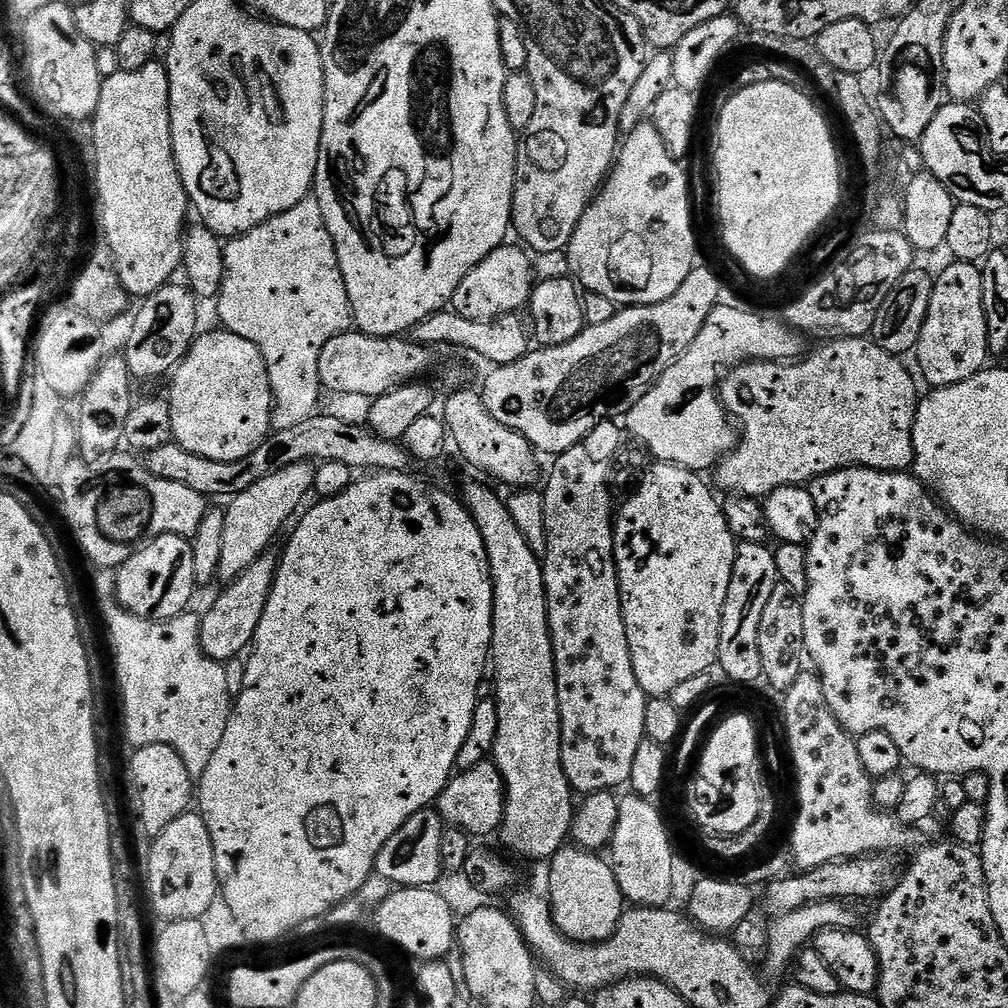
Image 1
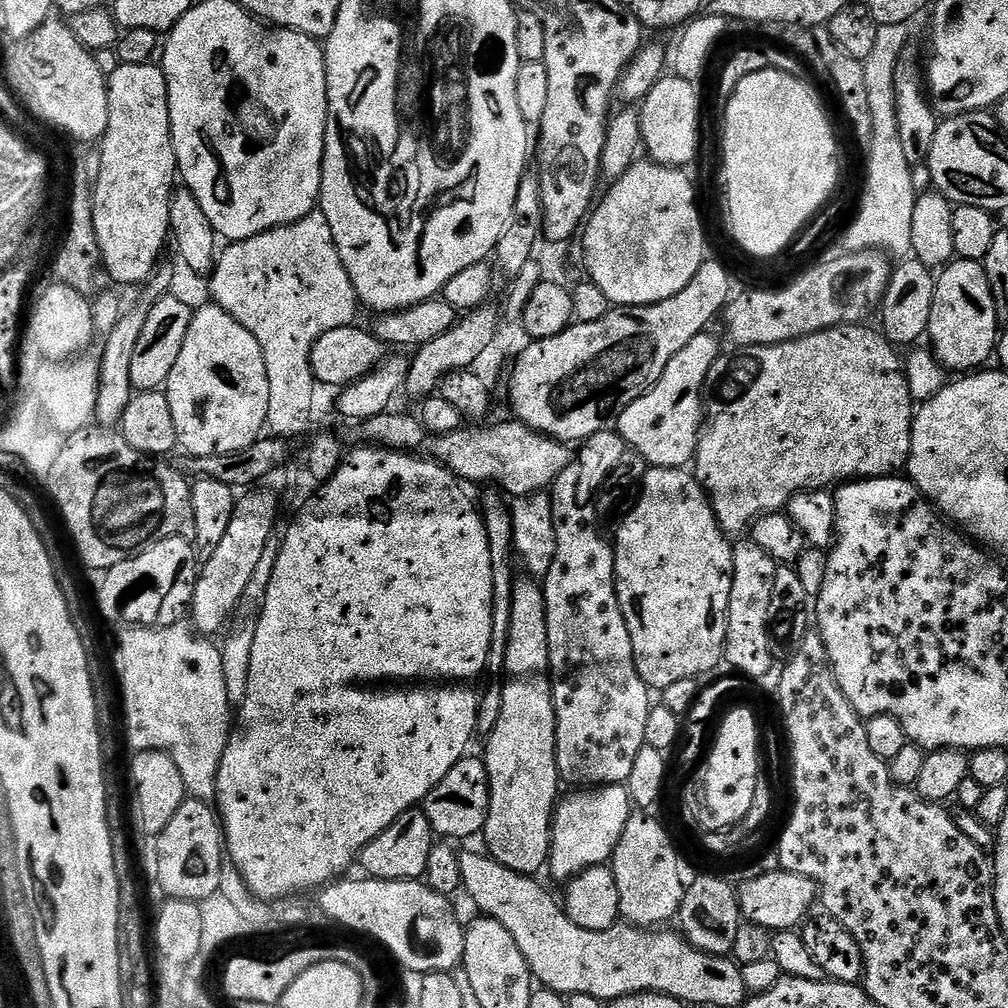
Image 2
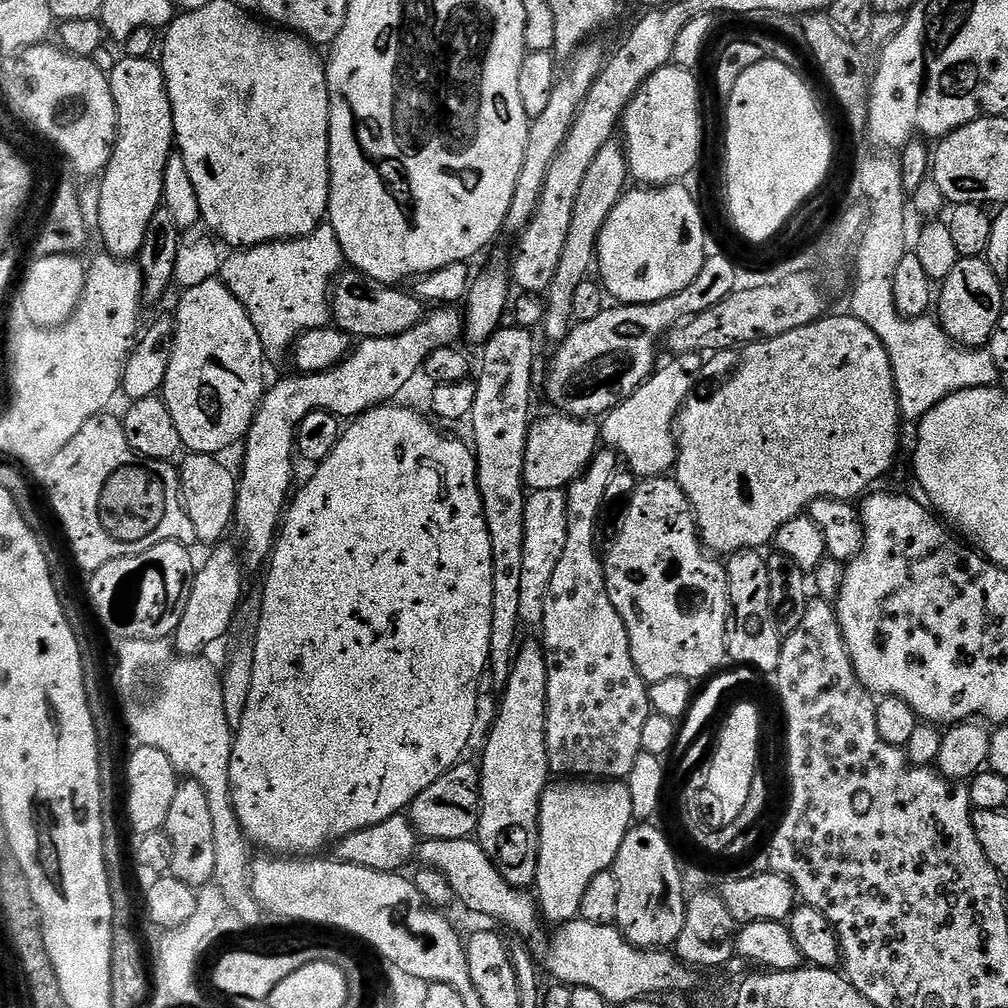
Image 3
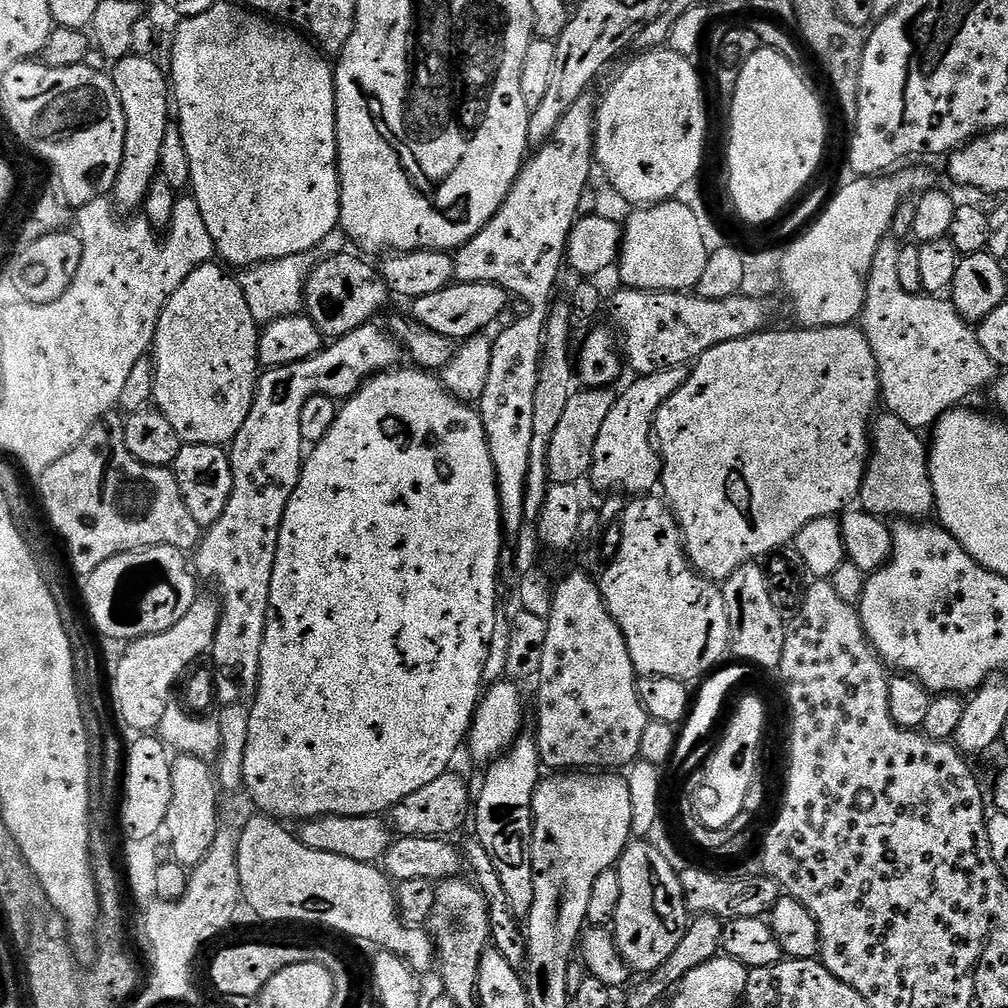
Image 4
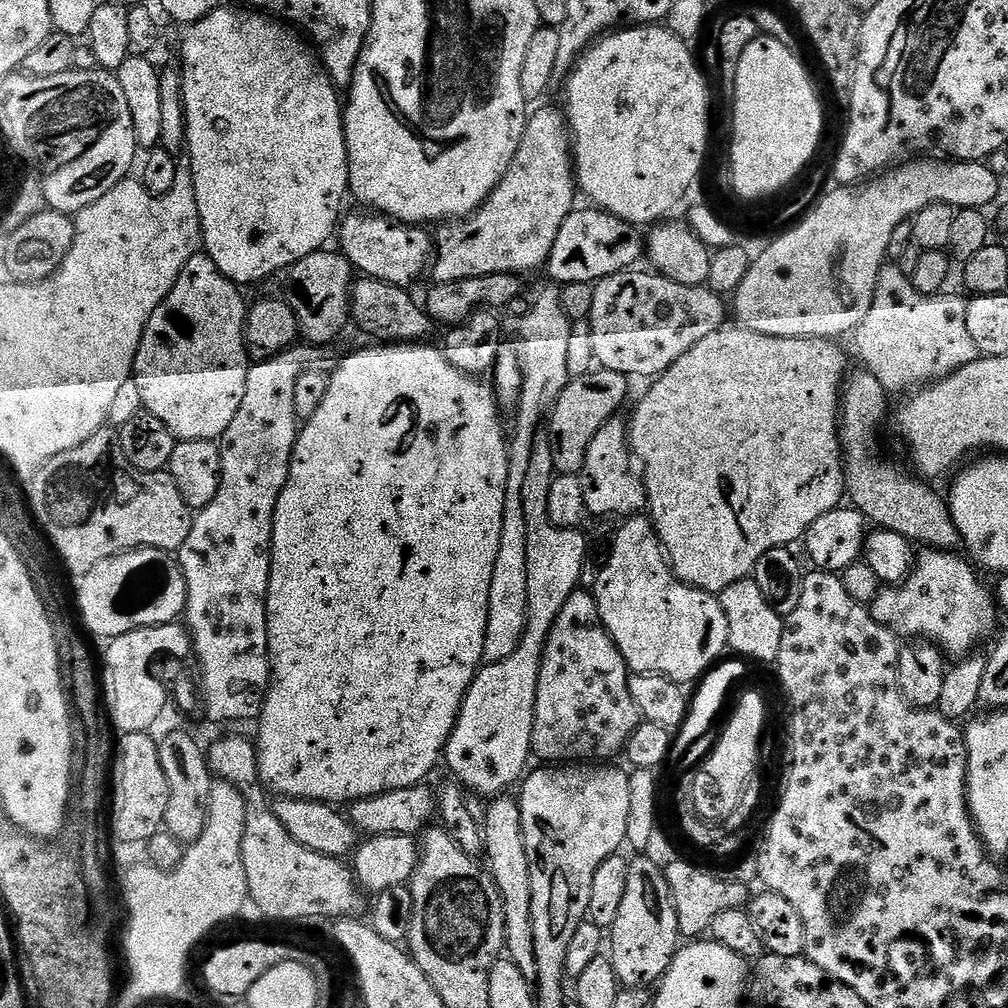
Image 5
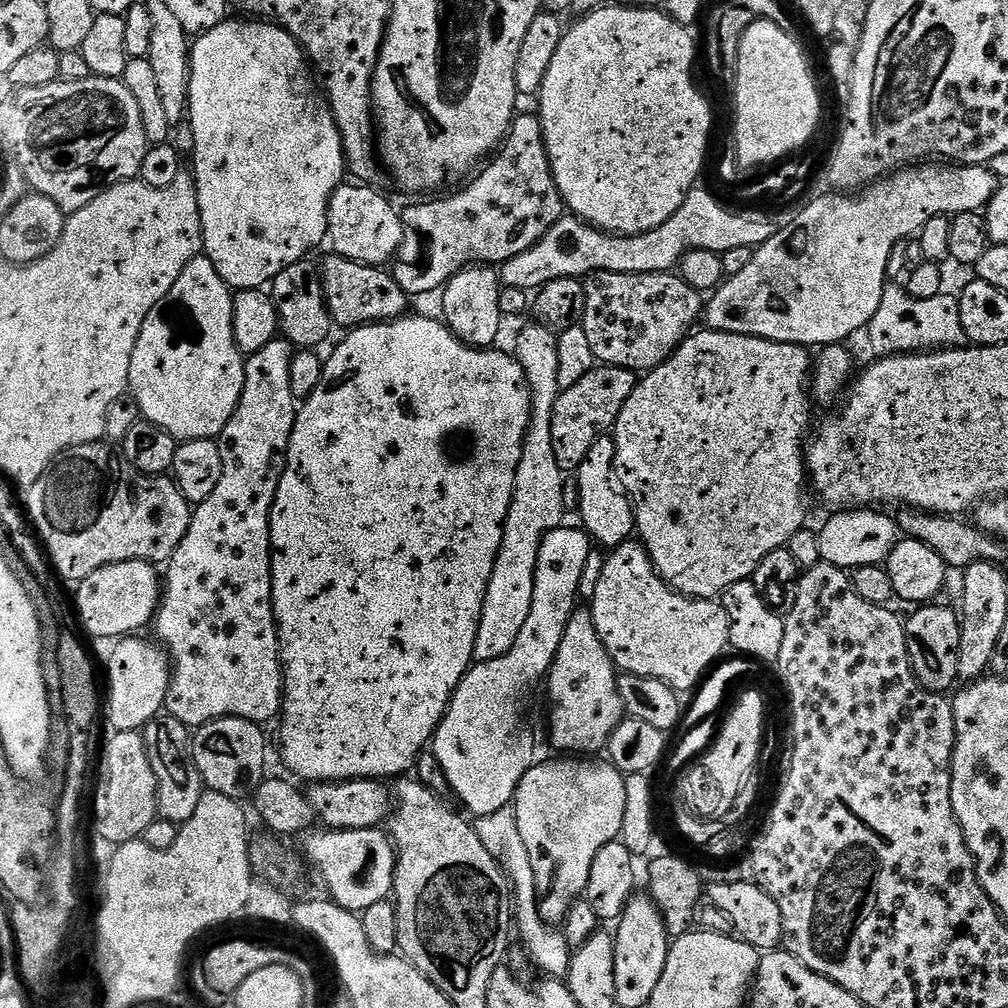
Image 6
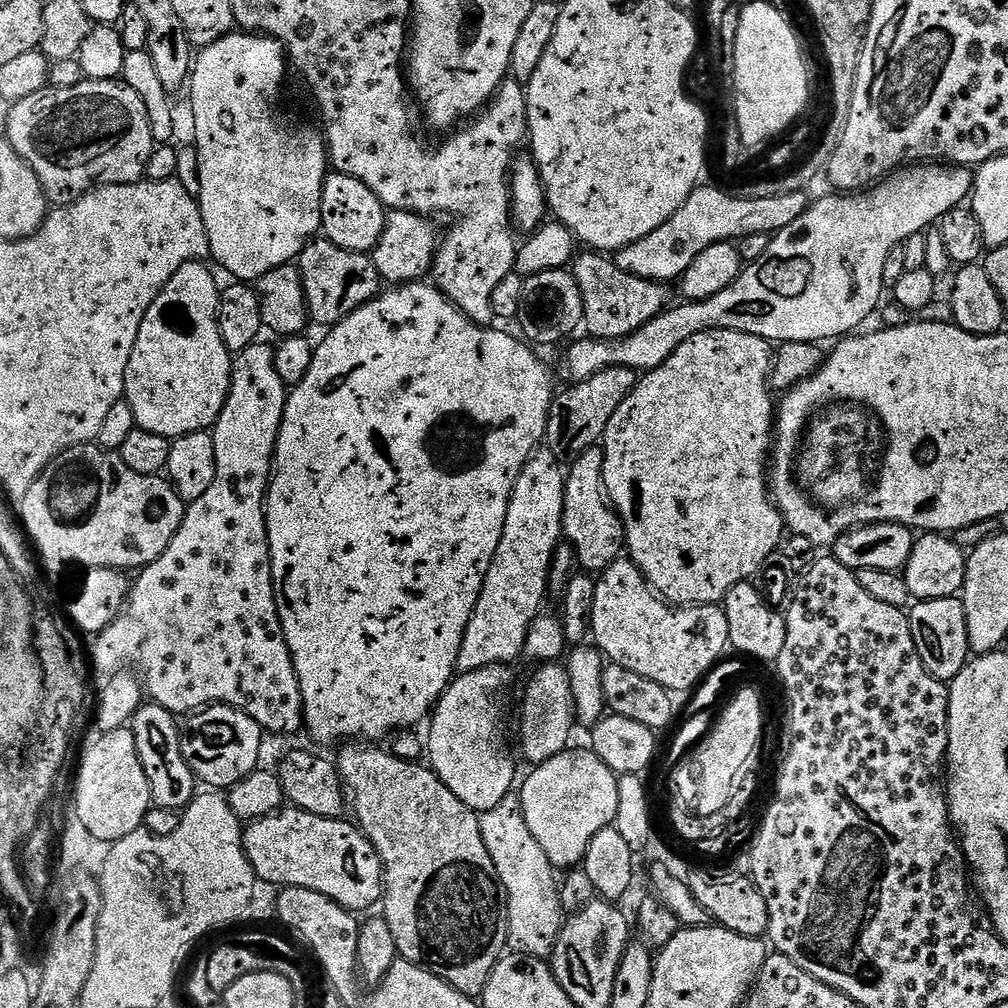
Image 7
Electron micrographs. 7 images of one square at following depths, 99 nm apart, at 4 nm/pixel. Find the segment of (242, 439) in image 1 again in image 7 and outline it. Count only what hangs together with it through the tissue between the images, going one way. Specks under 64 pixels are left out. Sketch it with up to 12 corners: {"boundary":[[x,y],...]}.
{"boundary":[[189,261],[154,298],[126,366],[137,428],[209,431],[233,353],[221,285]]}

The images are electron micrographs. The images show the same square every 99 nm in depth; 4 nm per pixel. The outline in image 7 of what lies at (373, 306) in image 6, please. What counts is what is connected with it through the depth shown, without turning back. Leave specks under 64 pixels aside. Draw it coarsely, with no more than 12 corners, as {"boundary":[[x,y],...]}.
{"boundary":[[316,238],[298,257],[308,314],[342,323],[375,300],[371,255]]}

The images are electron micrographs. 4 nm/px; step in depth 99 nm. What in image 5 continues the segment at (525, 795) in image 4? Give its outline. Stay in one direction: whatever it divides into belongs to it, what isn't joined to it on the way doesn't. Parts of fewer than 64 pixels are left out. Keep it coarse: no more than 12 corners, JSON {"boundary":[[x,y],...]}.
{"boundary":[[520,806],[484,812],[486,864],[504,907],[506,956],[535,981],[532,887]]}

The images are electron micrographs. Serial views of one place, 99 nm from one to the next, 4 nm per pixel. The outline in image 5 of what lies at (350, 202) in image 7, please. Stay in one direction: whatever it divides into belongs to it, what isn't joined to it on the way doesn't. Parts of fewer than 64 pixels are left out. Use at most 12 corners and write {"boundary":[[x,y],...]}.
{"boundary":[[363,211],[338,225],[361,277],[411,289],[434,260],[423,227]]}

